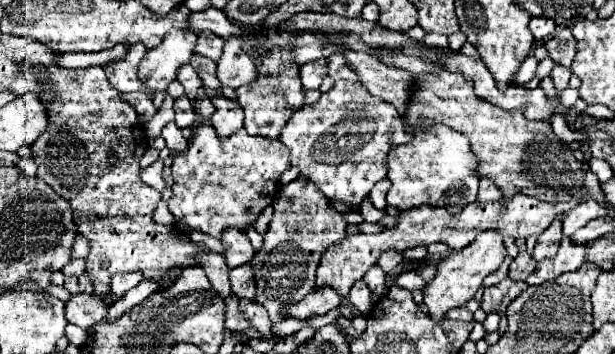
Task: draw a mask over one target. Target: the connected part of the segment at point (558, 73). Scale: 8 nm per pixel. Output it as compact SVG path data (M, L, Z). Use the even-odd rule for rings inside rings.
M555 65L553 71L551 71L551 79L553 79L553 83L555 83L555 87L557 87L559 91L567 89L569 77L571 77L571 71L569 71L567 67L563 67L563 65Z

